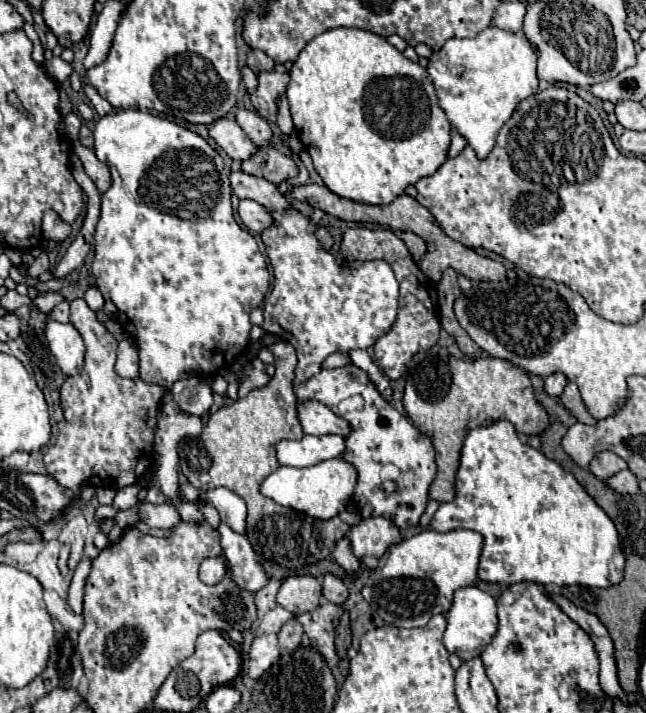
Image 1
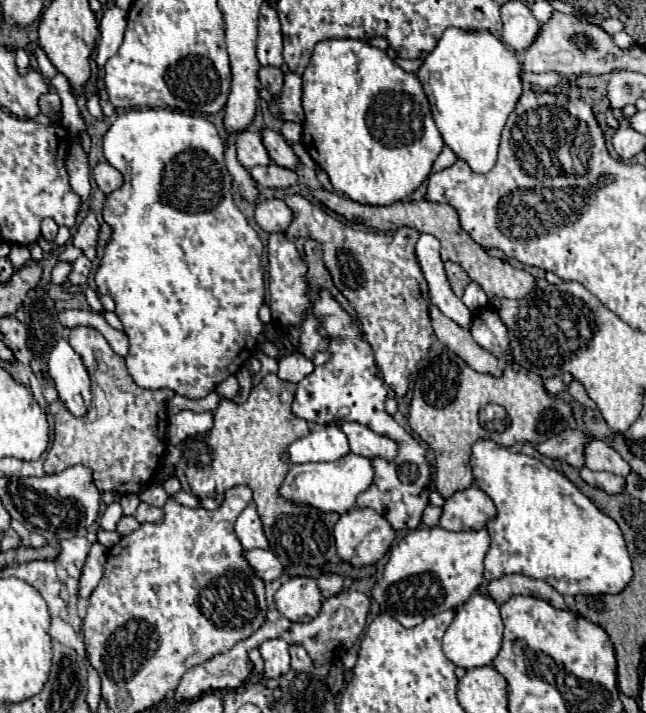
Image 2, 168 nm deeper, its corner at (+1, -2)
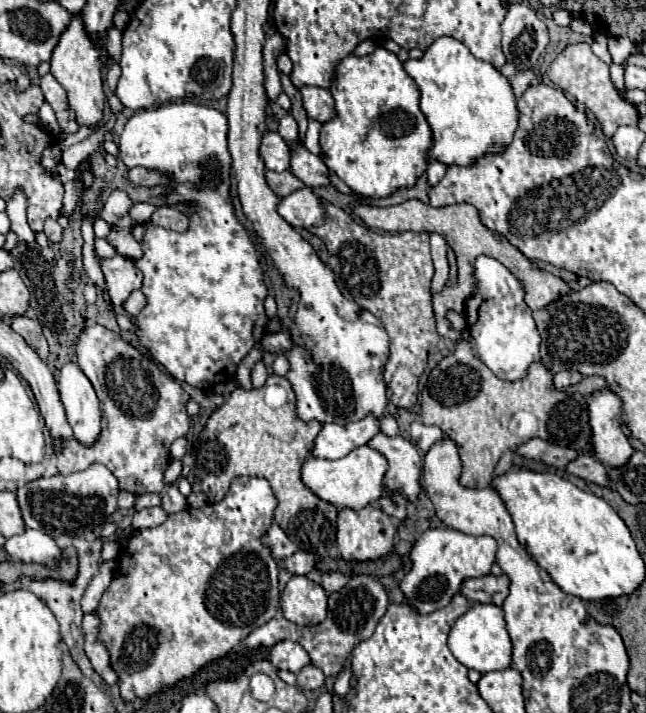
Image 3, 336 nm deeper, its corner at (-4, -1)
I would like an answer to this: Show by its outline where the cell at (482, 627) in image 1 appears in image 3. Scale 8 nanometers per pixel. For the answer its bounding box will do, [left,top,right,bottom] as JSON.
[448,603,510,673]

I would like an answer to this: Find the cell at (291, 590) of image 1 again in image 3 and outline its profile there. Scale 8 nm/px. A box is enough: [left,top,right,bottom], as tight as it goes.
[280,575,326,625]

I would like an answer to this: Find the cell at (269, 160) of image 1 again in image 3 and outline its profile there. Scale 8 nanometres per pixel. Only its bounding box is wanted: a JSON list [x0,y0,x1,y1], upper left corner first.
[266,171,304,197]

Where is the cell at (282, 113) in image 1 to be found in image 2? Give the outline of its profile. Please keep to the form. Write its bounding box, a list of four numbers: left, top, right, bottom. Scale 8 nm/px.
[281,122,301,142]

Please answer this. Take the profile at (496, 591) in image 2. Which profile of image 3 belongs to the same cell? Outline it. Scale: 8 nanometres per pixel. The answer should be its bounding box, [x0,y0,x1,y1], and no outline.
[460,573,510,605]

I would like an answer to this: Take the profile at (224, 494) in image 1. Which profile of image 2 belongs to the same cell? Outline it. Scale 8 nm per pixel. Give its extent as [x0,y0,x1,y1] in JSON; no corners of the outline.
[235,504,271,550]

